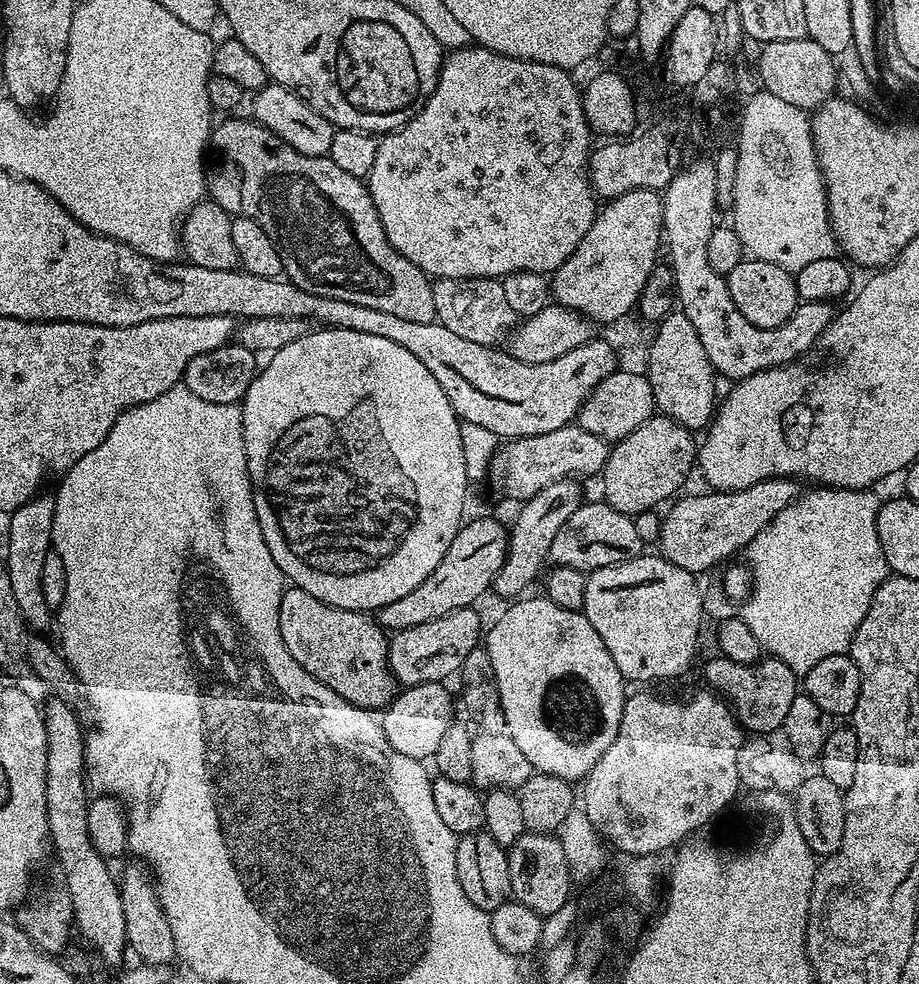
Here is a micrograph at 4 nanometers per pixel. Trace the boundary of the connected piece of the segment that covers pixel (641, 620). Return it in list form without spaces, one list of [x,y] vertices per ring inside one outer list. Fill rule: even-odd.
[[[642,554],[614,566],[599,568],[587,573],[586,602],[583,614],[598,630],[598,638],[606,642],[614,666],[624,675],[625,681],[672,680],[692,664],[696,656],[696,639],[700,636],[700,619],[704,616],[704,600],[700,597],[700,584],[693,573],[674,566],[659,554]]]

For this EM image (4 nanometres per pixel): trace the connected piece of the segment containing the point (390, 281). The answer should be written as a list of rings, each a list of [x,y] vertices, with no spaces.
[[[236,118],[221,119],[224,121],[221,124],[219,121],[212,129],[210,167],[206,172],[206,192],[214,203],[222,206],[222,210],[228,212],[229,216],[250,218],[254,222],[258,222],[262,226],[262,230],[266,230],[266,234],[270,234],[274,246],[282,258],[283,275],[310,294],[318,294],[326,298],[338,298],[342,302],[354,302],[354,306],[370,306],[370,310],[383,310],[386,314],[394,314],[406,322],[433,323],[436,320],[436,311],[434,310],[432,280],[418,266],[414,266],[414,262],[410,262],[410,258],[398,254],[398,250],[394,250],[394,246],[390,246],[386,230],[382,228],[382,222],[378,218],[378,210],[374,208],[374,202],[368,193],[367,183],[361,177],[346,174],[346,170],[334,166],[334,162],[328,156],[311,156],[294,150],[294,146],[282,142],[282,138],[278,138],[278,134],[274,134],[265,124],[258,123],[254,118],[247,118],[248,120],[232,119]]]

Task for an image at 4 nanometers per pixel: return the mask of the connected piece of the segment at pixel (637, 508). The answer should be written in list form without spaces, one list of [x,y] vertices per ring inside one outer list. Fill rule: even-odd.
[[[653,414],[649,420],[642,422],[642,426],[638,426],[638,430],[615,441],[602,473],[603,503],[635,518],[642,512],[653,511],[658,506],[655,504],[663,500],[671,501],[687,482],[688,475],[694,472],[698,460],[698,440],[692,436],[695,436],[693,429],[674,422],[669,416]]]

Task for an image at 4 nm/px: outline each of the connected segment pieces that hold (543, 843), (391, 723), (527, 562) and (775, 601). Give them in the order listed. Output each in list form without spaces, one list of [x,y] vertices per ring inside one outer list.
[[[526,830],[518,842],[510,845],[506,855],[510,862],[512,896],[522,906],[530,906],[530,910],[547,917],[570,901],[574,877],[562,842],[556,834]]]
[[[443,683],[439,684],[414,684],[397,691],[392,703],[382,712],[384,733],[398,750],[398,754],[406,754],[406,758],[414,758],[421,762],[433,759],[446,735],[446,730],[454,723],[452,716],[452,696],[444,689]]]
[[[572,478],[555,481],[546,485],[544,489],[538,490],[533,497],[519,505],[520,513],[517,514],[516,521],[510,524],[508,553],[502,562],[502,570],[498,570],[492,583],[493,593],[512,596],[508,598],[523,597],[529,591],[527,588],[535,582],[536,575],[538,580],[541,573],[545,571],[554,537],[558,535],[558,530],[562,530],[566,518],[570,518],[570,514],[574,514],[574,510],[578,510],[582,503],[580,488],[575,482],[577,483]]]
[[[816,486],[811,490],[813,492],[805,491],[797,496],[794,502],[790,502],[790,506],[786,506],[786,510],[782,510],[782,514],[778,514],[748,543],[746,565],[752,574],[752,588],[751,595],[742,604],[744,607],[742,617],[749,627],[747,635],[753,636],[771,659],[786,662],[786,666],[790,666],[790,670],[794,670],[800,678],[803,678],[810,670],[814,670],[814,666],[818,666],[822,658],[842,656],[851,649],[854,634],[858,626],[862,626],[862,618],[866,618],[866,610],[870,610],[878,586],[882,586],[882,582],[890,575],[886,554],[882,554],[882,546],[878,542],[878,510],[882,503],[881,497],[876,497],[875,491],[863,488]]]

